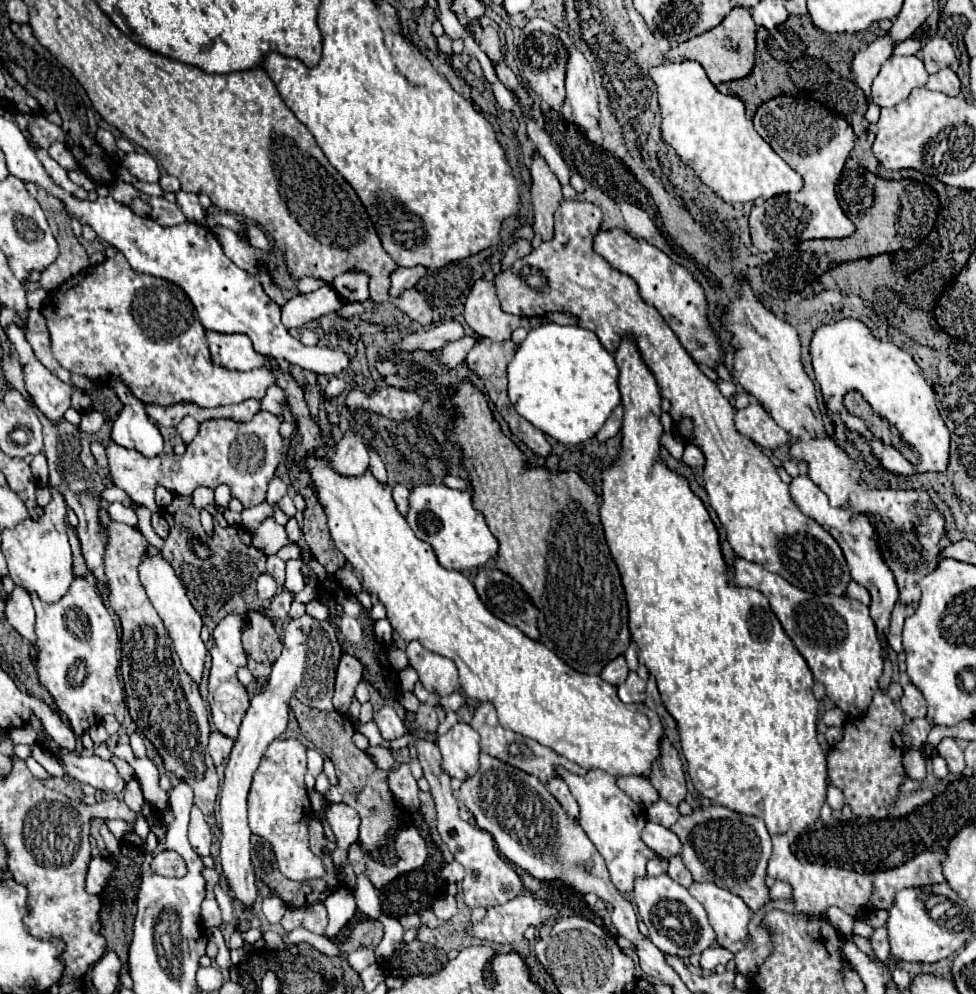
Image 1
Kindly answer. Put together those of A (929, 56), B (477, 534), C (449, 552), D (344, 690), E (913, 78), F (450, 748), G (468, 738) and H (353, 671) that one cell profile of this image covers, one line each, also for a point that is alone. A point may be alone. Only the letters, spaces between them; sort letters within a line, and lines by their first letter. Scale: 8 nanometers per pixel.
A
B C
D H
E
F G

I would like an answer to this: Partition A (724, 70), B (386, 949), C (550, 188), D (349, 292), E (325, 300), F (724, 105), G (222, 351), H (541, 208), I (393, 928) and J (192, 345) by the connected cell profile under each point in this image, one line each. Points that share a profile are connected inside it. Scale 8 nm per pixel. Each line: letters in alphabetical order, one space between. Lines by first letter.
A
B I
C H
D
E
F
G
J

